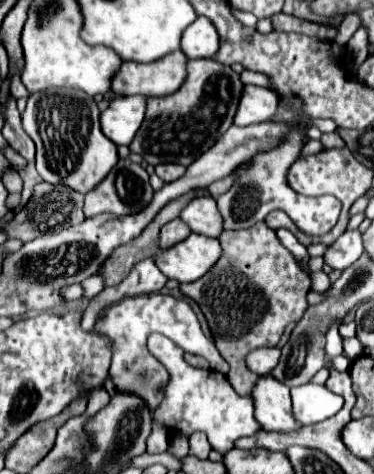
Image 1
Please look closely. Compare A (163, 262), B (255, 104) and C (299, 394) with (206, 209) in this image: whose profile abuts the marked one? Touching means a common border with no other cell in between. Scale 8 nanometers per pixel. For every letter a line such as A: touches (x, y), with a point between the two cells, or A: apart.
A: touches (204, 235)
B: apart
C: apart

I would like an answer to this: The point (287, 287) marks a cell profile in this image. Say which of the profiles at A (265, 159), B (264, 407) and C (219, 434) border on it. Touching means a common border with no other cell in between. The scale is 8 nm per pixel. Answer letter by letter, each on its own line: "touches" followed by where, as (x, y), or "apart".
A: touches (244, 228)
B: touches (254, 384)
C: touches (235, 390)

